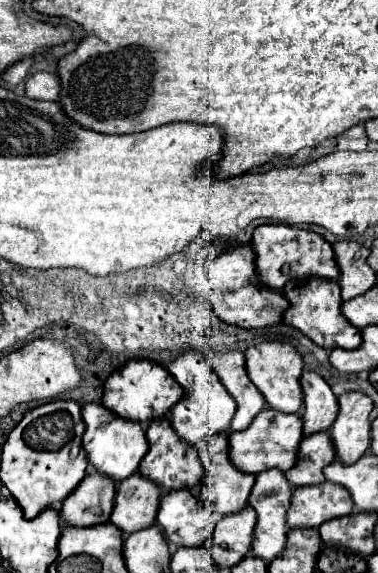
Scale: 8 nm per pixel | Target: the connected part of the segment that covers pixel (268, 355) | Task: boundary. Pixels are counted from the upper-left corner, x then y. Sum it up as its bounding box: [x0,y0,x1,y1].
[246,341,304,413]

